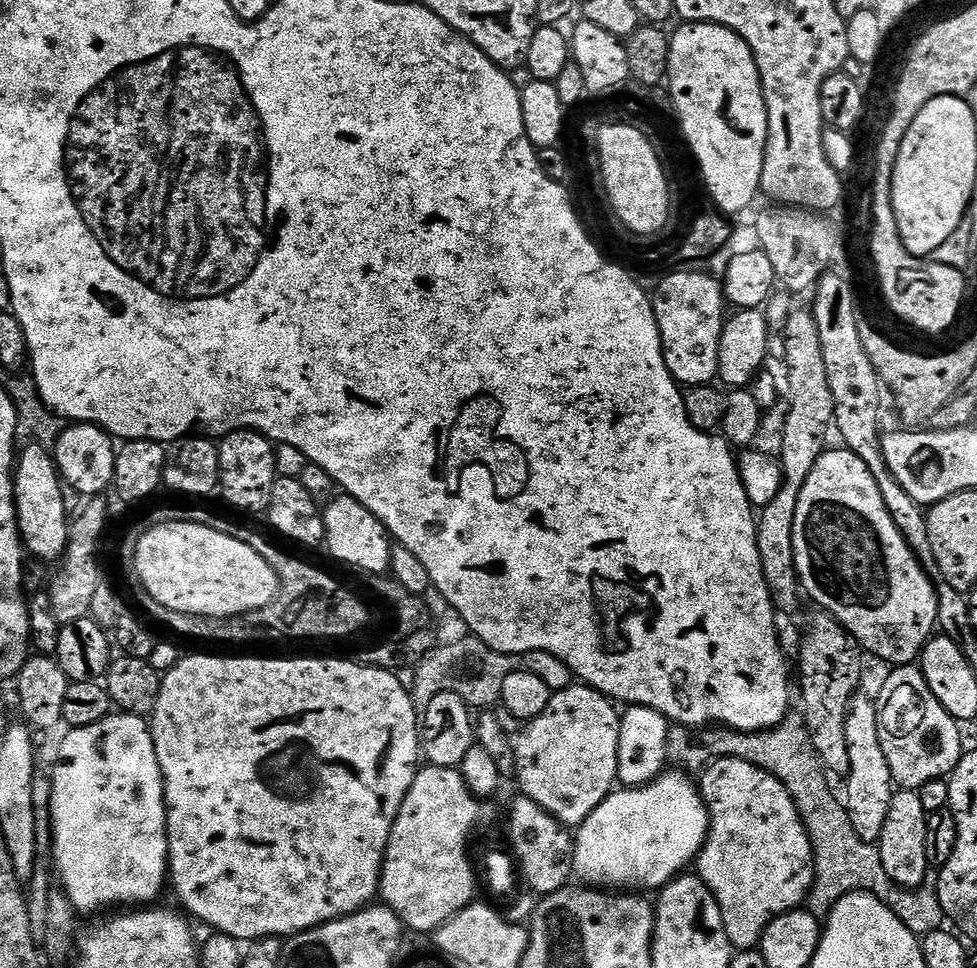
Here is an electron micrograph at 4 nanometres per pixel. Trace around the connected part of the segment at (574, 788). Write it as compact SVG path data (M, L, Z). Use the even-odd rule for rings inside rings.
M583 682L573 683L570 688L552 693L550 702L538 718L527 721L514 740L516 770L514 780L520 783L519 791L538 802L553 818L569 830L579 829L581 824L594 814L596 807L612 795L618 781L618 734L621 713L617 705Z

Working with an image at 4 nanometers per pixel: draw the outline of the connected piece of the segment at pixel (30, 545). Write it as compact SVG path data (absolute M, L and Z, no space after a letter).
M29 443L24 453L19 453L14 464L14 483L16 495L16 527L23 547L33 557L43 562L59 561L68 545L68 525L70 515L62 502L60 471L56 469L53 453L43 443Z

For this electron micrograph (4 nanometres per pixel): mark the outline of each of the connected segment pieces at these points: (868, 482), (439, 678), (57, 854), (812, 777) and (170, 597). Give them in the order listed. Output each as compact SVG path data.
M838 446L833 452L832 449L825 450L818 458L818 462L814 462L814 470L810 470L810 476L806 478L806 486L802 486L802 490L798 494L798 508L794 510L793 550L797 578L803 595L805 597L808 595L816 603L815 607L817 609L823 610L829 616L834 617L859 642L861 649L869 657L877 656L878 659L885 660L888 666L908 666L919 661L924 645L932 639L938 628L936 623L938 608L934 582L929 573L924 571L919 560L910 550L908 543L902 538L898 528L894 526L894 520L890 518L890 511L887 510L886 504L882 500L882 493L878 490L878 483L858 454L849 451L844 446Z
M470 635L466 640L452 645L437 645L428 655L419 662L415 667L414 686L412 685L413 704L415 706L415 718L417 725L422 726L426 720L426 710L429 708L434 697L440 693L451 691L454 686L454 691L463 698L463 701L469 706L469 709L477 710L476 708L484 708L480 710L488 710L495 707L501 698L503 683L512 673L521 671L522 660L518 656L510 656L504 653L497 655L496 660L488 660L482 670L468 677L466 680L460 680L457 684L452 684L452 668L462 665L465 660L468 660L480 653L485 653L485 646L480 639Z
M113 714L102 722L94 722L94 726L82 726L65 731L64 741L60 744L60 757L52 768L50 779L52 793L50 794L50 806L48 814L52 829L52 846L50 860L56 863L55 875L58 884L68 896L77 913L100 912L103 908L108 910L120 910L125 906L152 906L157 903L160 891L166 888L169 879L168 870L168 819L164 809L164 779L162 770L158 766L158 754L154 750L154 738L149 721L142 716L129 716L127 714Z
M789 714L783 722L774 728L767 728L765 732L736 732L723 726L705 726L684 735L688 736L671 737L670 760L673 765L680 766L685 760L688 764L704 766L715 759L738 758L774 774L774 778L786 786L812 843L812 889L808 891L806 908L813 916L827 918L843 896L849 896L852 892L867 892L882 901L916 936L923 938L945 927L946 917L936 889L937 877L929 874L921 888L902 888L895 884L890 874L886 874L879 847L858 838L854 826L850 826L848 811L844 809L841 797L828 789L829 777L810 742L803 716Z
M174 520L170 524L154 524L138 542L136 572L145 584L148 593L162 606L186 614L199 616L248 616L249 614L272 604L281 595L280 580L276 571L258 554L250 550L246 542L230 538L230 534L218 534L210 526L194 522Z

